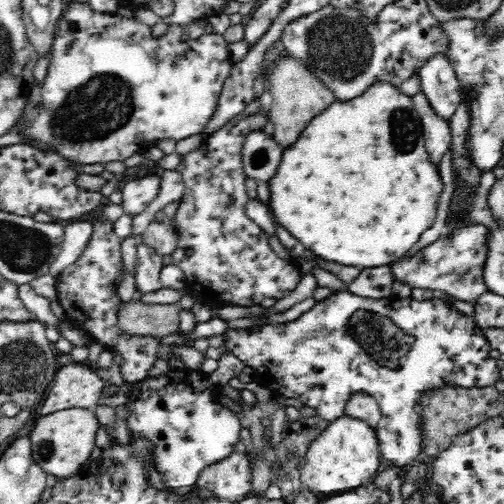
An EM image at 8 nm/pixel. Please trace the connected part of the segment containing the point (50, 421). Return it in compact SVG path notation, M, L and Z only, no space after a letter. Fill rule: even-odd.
M67 408L46 416L38 415L34 429L29 433L34 461L44 472L57 478L74 476L86 466L95 447L95 436L99 426L93 409Z

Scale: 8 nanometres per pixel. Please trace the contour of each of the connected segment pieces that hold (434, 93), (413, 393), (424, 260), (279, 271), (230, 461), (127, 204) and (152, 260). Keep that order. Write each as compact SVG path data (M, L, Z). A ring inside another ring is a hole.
M434 55L419 72L422 93L436 116L449 120L461 100L461 82L444 55Z
M346 289L333 292L325 301L317 302L315 305L304 312L297 320L286 321L285 324L266 324L252 328L252 330L231 330L227 328L227 332L222 335L227 346L227 352L236 356L246 366L253 368L252 378L253 385L261 392L269 394L275 399L281 399L286 402L296 401L304 406L309 406L317 411L317 414L324 420L333 421L345 415L345 410L348 402L356 395L370 395L379 404L379 409L382 410L382 418L377 426L377 437L379 447L382 453L382 458L386 461L391 461L394 466L404 467L412 465L422 448L422 435L420 435L420 419L418 419L418 398L422 392L438 388L440 384L448 384L453 382L455 386L463 386L464 388L472 388L472 386L492 386L499 380L499 368L496 365L496 359L490 357L489 352L492 348L488 341L481 336L480 332L475 330L476 320L465 314L461 314L456 309L448 309L448 305L442 301L442 298L436 296L430 300L418 301L414 297L397 298L390 300L386 299L369 299L361 296L356 296Z
M483 225L468 226L456 230L449 237L441 236L414 256L404 256L396 260L392 268L392 277L398 282L406 282L412 288L429 288L435 292L447 292L456 300L475 303L488 287L482 279L482 267L487 258L485 239L487 228Z
M258 108L256 111L254 111L254 113L249 114L249 115L241 114L240 116L236 116L236 117L232 118L232 120L228 120L226 122L226 124L224 124L224 126L222 126L218 130L214 131L205 140L203 140L201 145L195 151L191 151L191 152L185 154L181 159L179 159L180 164L177 166L177 169L179 171L181 171L181 179L182 179L182 184L185 185L185 192L184 192L184 196L182 196L182 200L179 202L180 206L178 206L178 211L177 211L175 217L173 218L173 221L171 221L171 220L168 221L170 224L172 224L176 228L176 231L179 235L179 240L178 240L179 244L177 245L177 248L174 250L174 253L172 254L172 263L171 264L176 265L183 270L184 276L186 277L186 280L188 282L187 289L189 290L190 294L194 298L196 298L198 301L206 301L210 304L219 305L219 300L222 300L222 301L220 301L220 302L222 302L222 305L223 304L234 304L234 305L240 305L243 307L250 307L250 306L254 306L254 304L260 305L260 302L262 302L262 300L264 300L264 298L273 298L273 299L284 298L285 296L288 296L288 294L290 294L294 290L294 288L296 288L296 286L298 286L298 282L300 282L301 274L300 274L300 271L298 270L297 266L292 262L292 260L286 260L286 259L283 260L282 258L276 257L274 255L274 250L272 250L271 246L269 245L269 241L268 241L269 235L264 233L264 230L260 229L252 220L249 220L248 216L245 216L245 204L248 203L248 196L247 196L247 191L246 191L246 185L244 185L244 184L245 184L245 181L248 179L248 176L245 173L245 170L243 169L243 164L242 164L242 155L241 155L242 145L246 141L246 134L248 132L252 132L252 130L262 131L264 129L265 125L267 124L268 120L269 120L268 114L262 108ZM258 112L260 112L260 114L262 114L262 116L264 116L264 118L266 118L266 122L264 122L264 126L262 126L262 128L260 128L260 130L258 130L258 128L256 128L256 124L258 124L258 122L256 122L256 120L254 120L254 118L252 118L252 116L256 116L256 114L258 114Z
M236 450L232 452L230 456L226 456L222 459L223 460L215 464L210 464L208 467L205 467L204 470L198 474L196 485L213 492L214 496L220 500L237 503L244 497L249 496L252 492L251 463L247 457L242 455L242 453L238 453Z
M150 172L147 176L132 180L122 190L122 209L128 215L141 214L156 200L162 184L161 175Z
M140 244L137 248L138 271L135 274L136 290L141 293L156 292L162 288L160 270L162 270L162 255L156 249Z

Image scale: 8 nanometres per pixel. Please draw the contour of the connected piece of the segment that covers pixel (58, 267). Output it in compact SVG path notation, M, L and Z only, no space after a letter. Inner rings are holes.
M67 222L64 227L62 254L50 264L49 273L57 277L65 268L76 263L86 250L94 233L93 222Z

